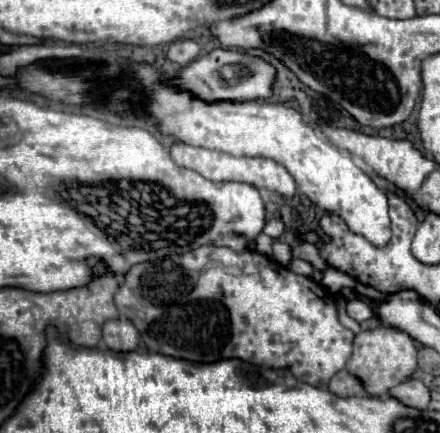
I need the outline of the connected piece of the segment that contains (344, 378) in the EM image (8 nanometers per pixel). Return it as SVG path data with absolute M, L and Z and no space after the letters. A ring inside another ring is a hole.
M346 369L338 371L328 385L328 391L338 395L338 397L360 397L364 395L364 389L356 377L352 377Z

